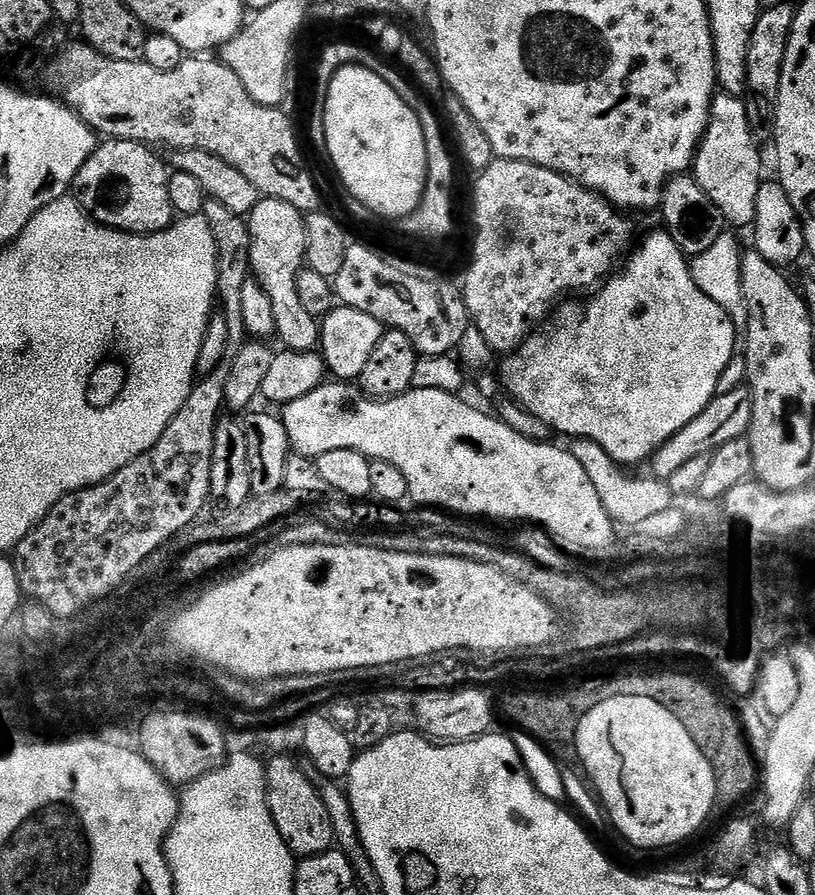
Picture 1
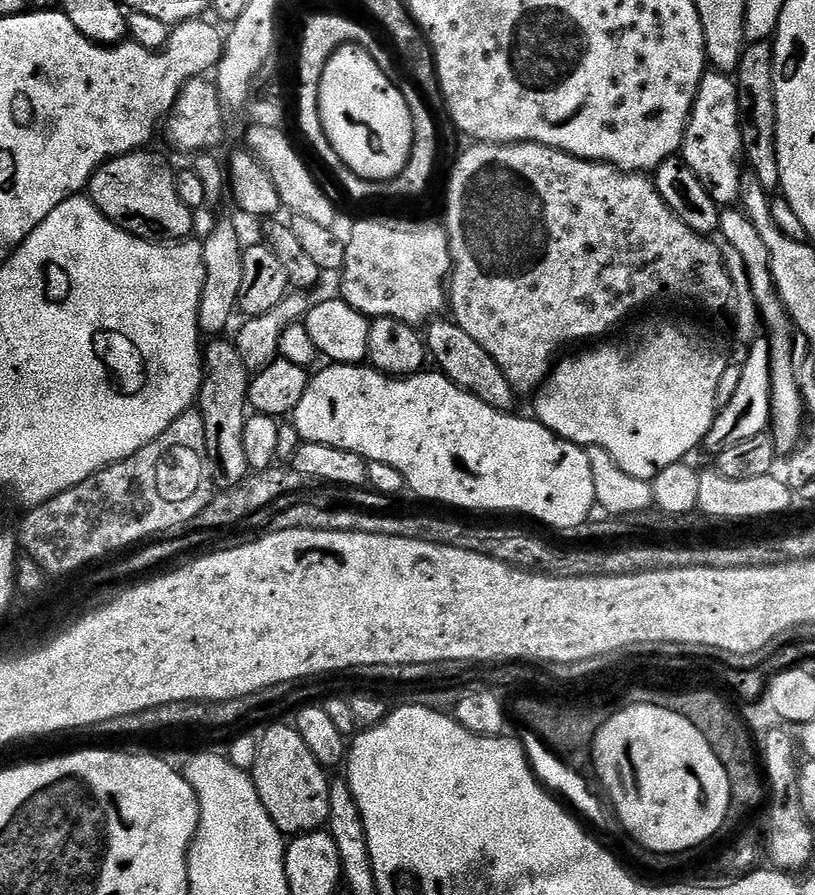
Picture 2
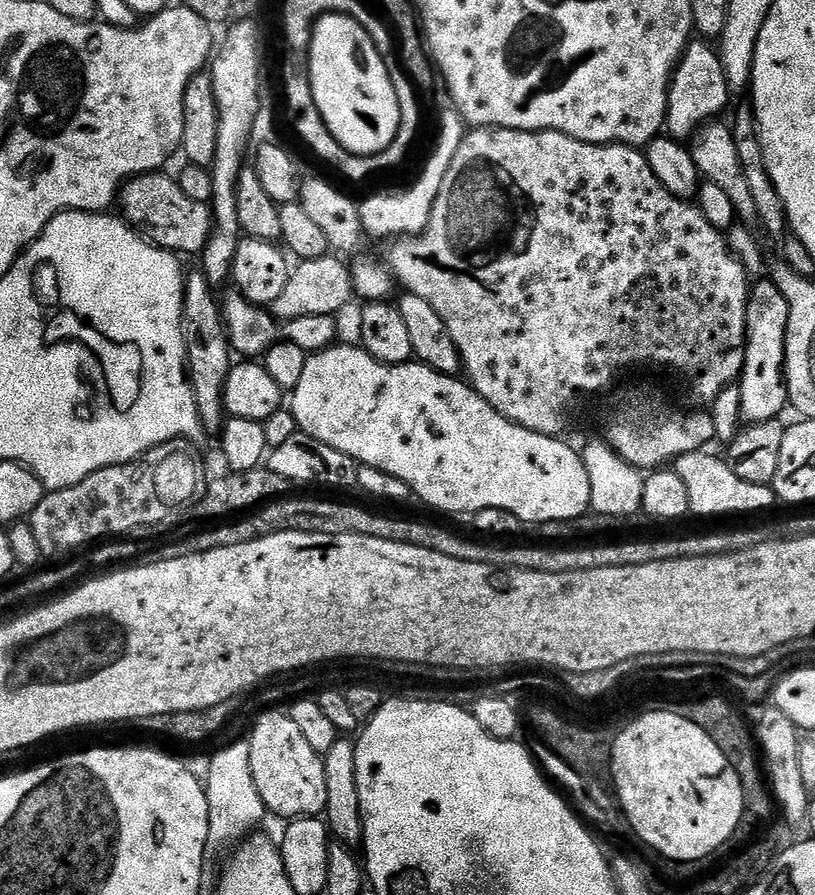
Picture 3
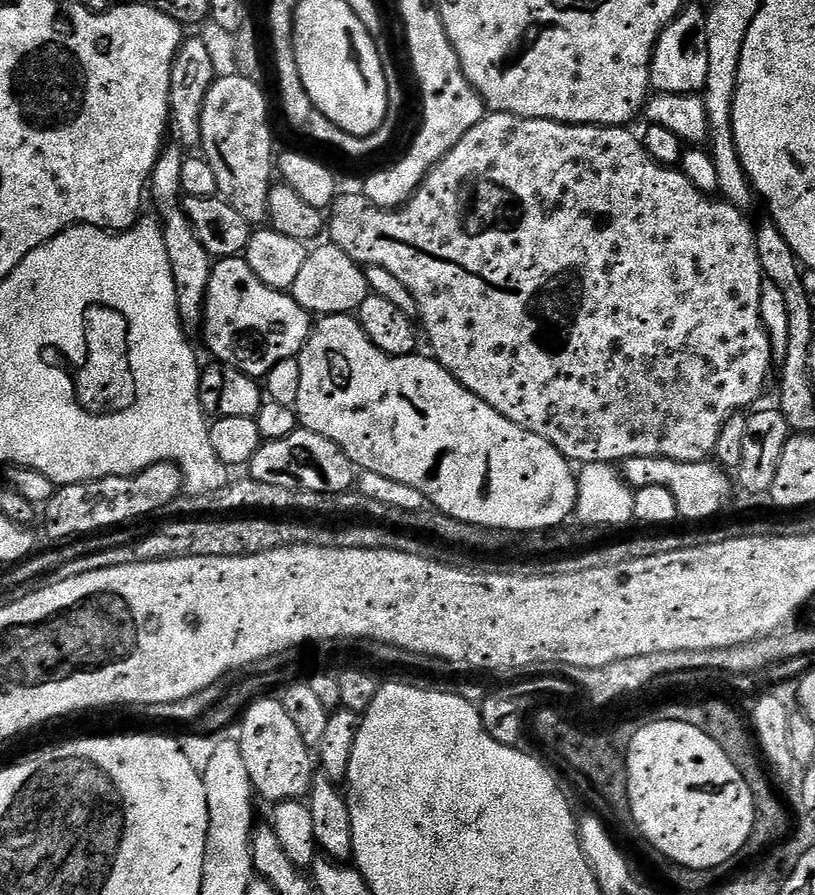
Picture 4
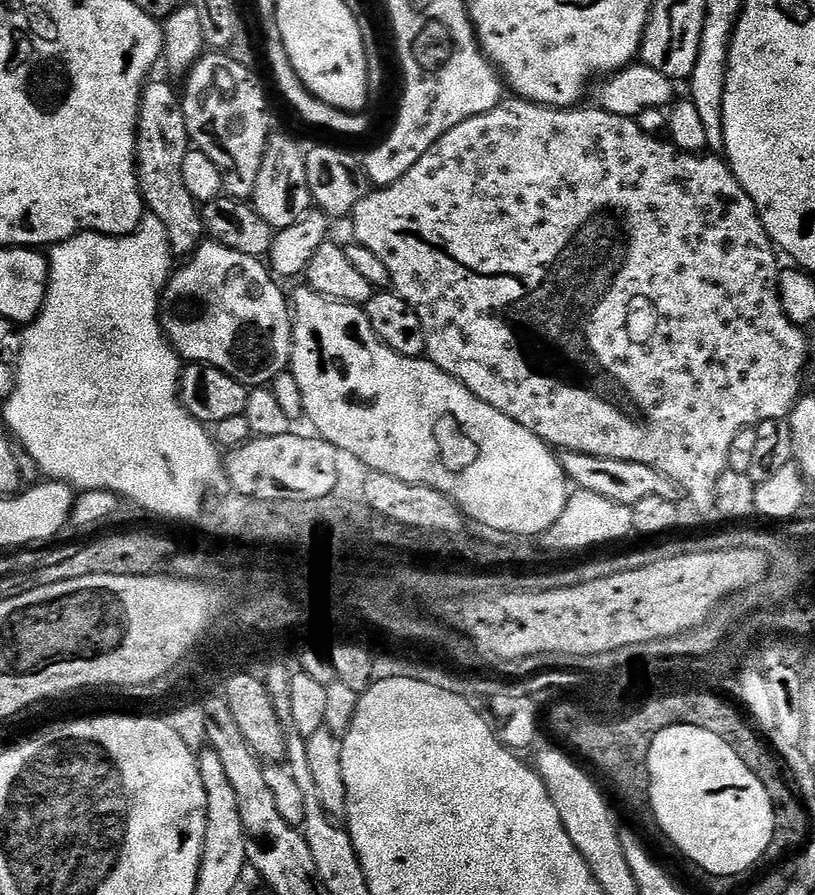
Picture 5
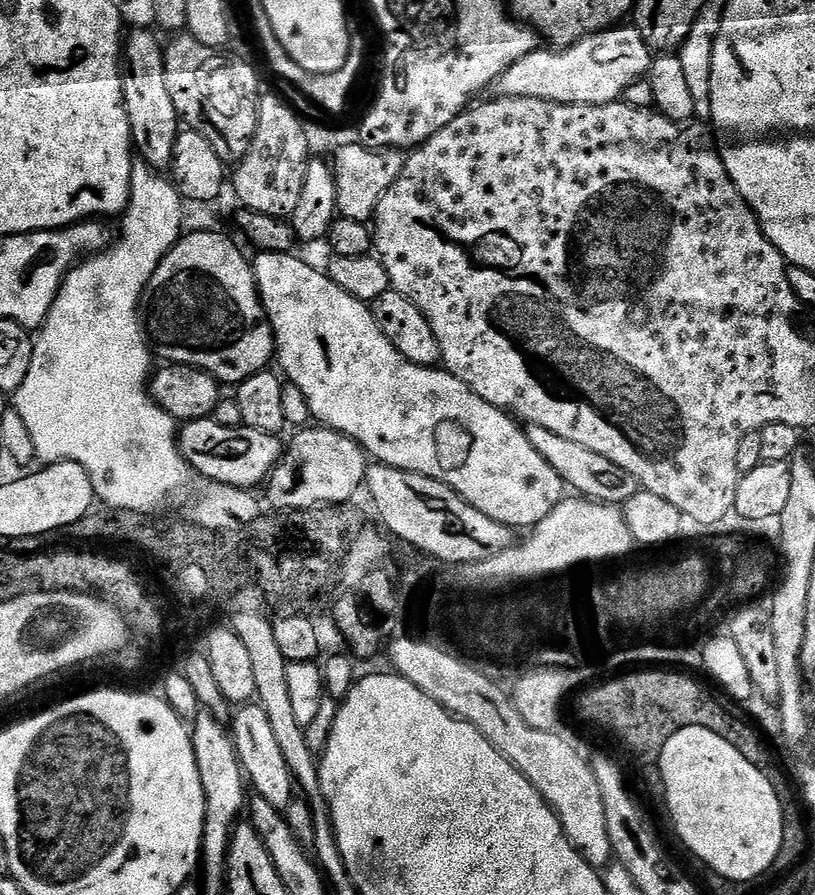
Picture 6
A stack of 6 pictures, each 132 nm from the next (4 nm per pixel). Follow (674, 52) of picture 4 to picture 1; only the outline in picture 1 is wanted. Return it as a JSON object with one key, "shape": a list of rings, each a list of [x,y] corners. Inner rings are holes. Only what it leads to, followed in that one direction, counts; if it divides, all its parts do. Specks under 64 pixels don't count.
{"shape":[[[718,94],[712,99],[712,114],[700,151],[694,161],[694,183],[725,221],[736,228],[755,225],[758,210],[760,177],[760,148],[752,137],[750,108],[743,104],[739,95]]]}

